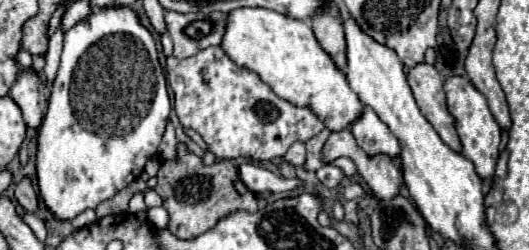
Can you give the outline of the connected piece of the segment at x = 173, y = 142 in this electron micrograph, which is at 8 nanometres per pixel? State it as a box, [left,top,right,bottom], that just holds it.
[157,122,177,160]

